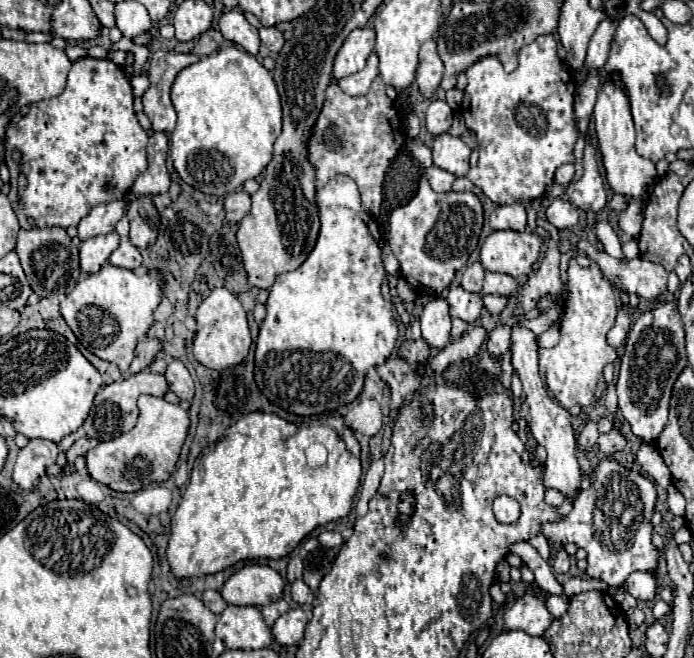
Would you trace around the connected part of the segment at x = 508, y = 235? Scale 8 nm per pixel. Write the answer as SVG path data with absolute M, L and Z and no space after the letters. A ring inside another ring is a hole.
M497 230L481 246L481 264L489 272L503 272L513 278L527 276L539 260L541 238L533 232Z

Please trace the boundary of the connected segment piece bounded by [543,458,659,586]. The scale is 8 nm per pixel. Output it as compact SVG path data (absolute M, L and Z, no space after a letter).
M605 458L591 472L591 488L579 492L579 496L573 504L573 510L563 518L563 522L559 522L559 524L545 522L543 534L549 542L563 542L563 544L573 542L579 548L583 548L587 552L587 564L589 564L585 570L587 576L599 578L609 586L619 586L627 580L627 576L631 572L637 572L637 570L639 572L655 572L657 570L659 550L651 542L651 534L653 534L651 516L655 512L655 502L657 502L655 484L647 476L625 468L623 464L619 464L613 458Z

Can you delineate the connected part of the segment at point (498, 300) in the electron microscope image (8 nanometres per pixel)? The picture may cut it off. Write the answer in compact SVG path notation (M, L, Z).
M483 295L483 305L491 314L500 314L501 310L507 306L505 296Z

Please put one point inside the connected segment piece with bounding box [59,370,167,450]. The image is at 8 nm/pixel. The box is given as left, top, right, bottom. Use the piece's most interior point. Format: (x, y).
(115, 410)

